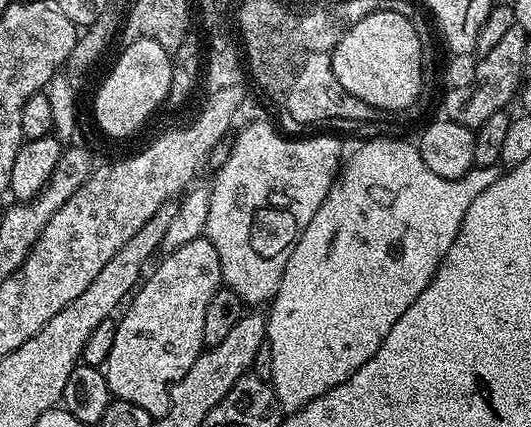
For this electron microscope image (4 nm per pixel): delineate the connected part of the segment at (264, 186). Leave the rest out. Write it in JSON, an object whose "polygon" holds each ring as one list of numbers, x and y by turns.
{"polygon":[[252,121,240,134,238,133,235,134,236,142,231,142,226,163,215,170,216,182,210,185,210,215,206,215,204,233,208,241,214,243,214,251,218,251,218,263,223,284,238,294,245,306,260,307,256,305,262,304,263,301,264,304,271,302,272,298,276,296,282,279,282,271,286,267,302,231,306,231,306,223,310,223,310,219,314,219,314,211,318,211,318,207,322,207,322,199,326,199,330,187,336,182,336,175,342,168,342,156,340,157,340,141,336,137,312,137,309,141,287,141,268,121]]}

